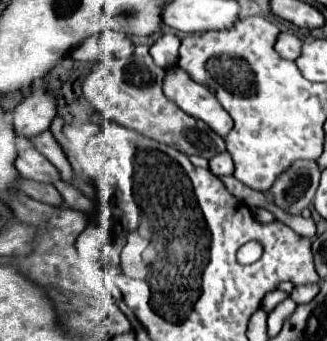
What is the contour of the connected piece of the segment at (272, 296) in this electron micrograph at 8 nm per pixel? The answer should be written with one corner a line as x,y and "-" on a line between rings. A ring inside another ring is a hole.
269,292
267,296
265,296
265,300
263,300
263,310
265,312
271,312
281,300
285,300
289,294
285,294
285,292

